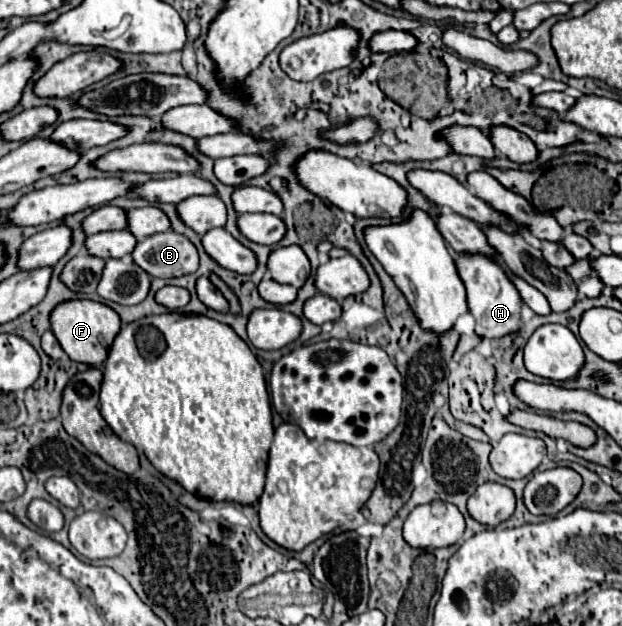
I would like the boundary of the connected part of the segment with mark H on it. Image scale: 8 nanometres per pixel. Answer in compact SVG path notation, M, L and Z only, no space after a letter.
M461 256L457 260L459 276L467 288L469 312L475 316L475 332L483 338L503 338L507 334L517 334L521 330L521 296L513 288L505 270L485 256Z

